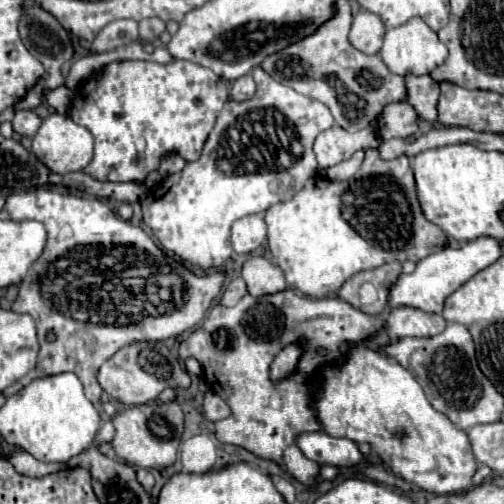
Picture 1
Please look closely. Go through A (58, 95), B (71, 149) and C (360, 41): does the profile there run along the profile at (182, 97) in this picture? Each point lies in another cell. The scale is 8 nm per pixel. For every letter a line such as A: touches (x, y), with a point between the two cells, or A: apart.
A: touches (70, 103)
B: touches (91, 135)
C: apart

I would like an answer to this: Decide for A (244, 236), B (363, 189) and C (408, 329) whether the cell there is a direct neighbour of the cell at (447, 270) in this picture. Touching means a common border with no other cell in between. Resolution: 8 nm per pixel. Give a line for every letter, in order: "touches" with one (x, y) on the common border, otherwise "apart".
A: apart
B: touches (429, 254)
C: touches (414, 307)

